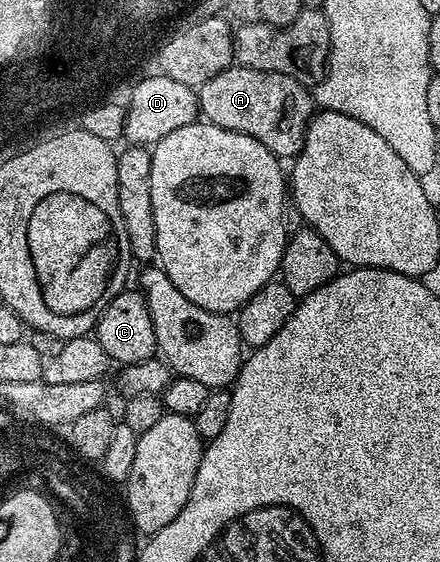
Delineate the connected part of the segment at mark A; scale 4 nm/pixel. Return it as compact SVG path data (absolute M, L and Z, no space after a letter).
M241 65L224 69L224 73L216 73L216 77L212 77L212 81L204 81L197 92L198 110L205 122L260 141L260 145L267 147L282 161L293 160L300 154L306 140L306 126L316 111L307 84L284 73Z

